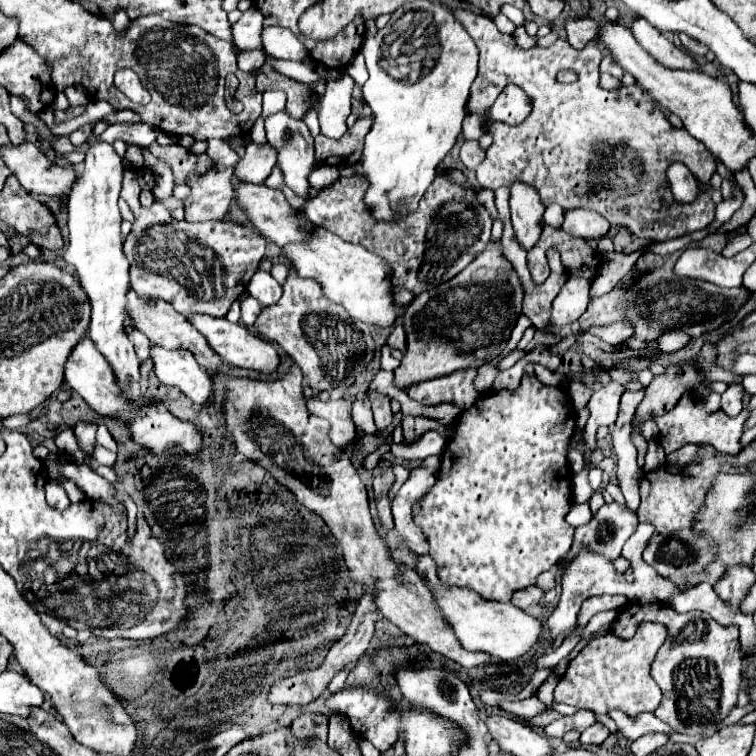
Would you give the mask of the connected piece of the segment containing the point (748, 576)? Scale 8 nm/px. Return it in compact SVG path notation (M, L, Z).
M733 568L731 572L727 572L727 576L723 576L723 580L719 580L719 584L713 586L713 590L723 602L739 608L753 584L755 572L751 568Z

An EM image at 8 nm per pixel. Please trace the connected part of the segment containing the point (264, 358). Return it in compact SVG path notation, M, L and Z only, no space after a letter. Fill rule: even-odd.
M193 314L187 320L205 336L205 340L213 348L213 352L217 356L223 356L223 360L233 364L233 366L253 368L257 372L271 374L275 370L275 366L279 364L277 350L267 340L261 340L259 336L255 336L253 332L249 332L241 324L231 324L227 318L213 318L213 316L207 316L207 314Z

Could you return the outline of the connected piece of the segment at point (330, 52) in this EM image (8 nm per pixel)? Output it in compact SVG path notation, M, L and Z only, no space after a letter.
M355 16L355 20L351 24L347 24L343 32L339 32L339 36L331 38L331 40L323 40L323 42L305 40L305 48L307 48L309 56L315 62L319 62L321 66L333 68L333 70L343 70L355 58L355 54L361 50L363 40L365 40L363 16Z

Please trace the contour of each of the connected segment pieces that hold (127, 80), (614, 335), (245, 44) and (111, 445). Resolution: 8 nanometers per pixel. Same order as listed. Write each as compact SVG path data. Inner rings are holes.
M119 70L119 72L115 74L115 86L117 86L129 100L133 100L133 102L137 102L137 104L147 104L147 102L151 100L149 92L141 86L139 78L137 78L135 72L131 72L131 70Z
M619 320L607 328L595 328L595 330L591 330L591 334L599 336L603 342L607 342L611 346L619 346L633 334L633 326L629 320Z
M249 8L243 16L231 26L235 44L241 50L263 50L261 44L261 30L263 30L263 12L259 8Z
M99 426L99 430L97 430L97 444L99 446L103 446L103 448L107 448L107 450L111 450L111 452L117 452L117 442L113 440L113 436L109 434L109 430L107 430L107 426Z

